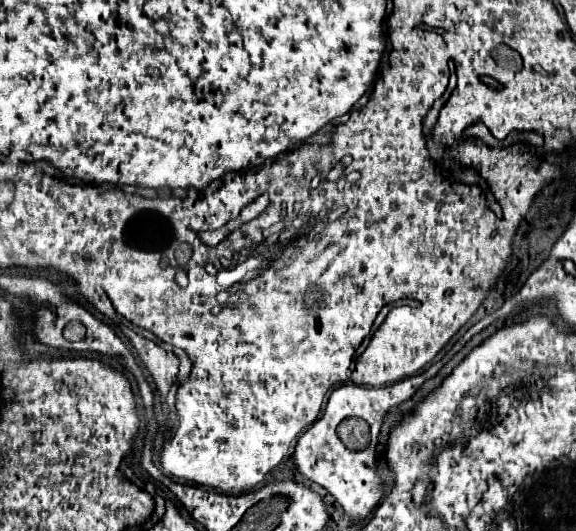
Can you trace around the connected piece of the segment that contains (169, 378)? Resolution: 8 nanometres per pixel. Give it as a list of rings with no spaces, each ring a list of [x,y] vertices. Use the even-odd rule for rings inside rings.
[[[124,333],[134,347],[141,363],[155,380],[157,391],[163,398],[167,396],[171,384],[179,372],[179,358],[173,352],[163,350],[160,345],[144,338],[138,333]]]

